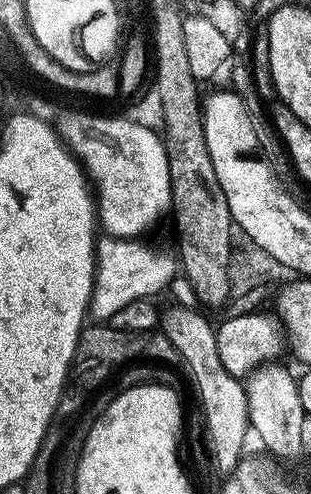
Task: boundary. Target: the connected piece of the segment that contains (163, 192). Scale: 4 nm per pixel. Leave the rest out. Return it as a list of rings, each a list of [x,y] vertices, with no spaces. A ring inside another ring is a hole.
[[[80,112],[68,119],[66,124],[66,127],[61,127],[61,137],[68,145],[72,154],[76,156],[78,160],[82,161],[89,179],[95,184],[98,193],[96,198],[98,222],[103,230],[103,233],[113,239],[135,239],[145,235],[144,232],[152,224],[156,223],[162,215],[166,216],[169,213],[172,204],[172,183],[170,182],[168,152],[165,150],[161,135],[155,129],[139,125],[131,125],[126,116],[112,118],[110,116],[94,116],[92,114],[84,114]]]

